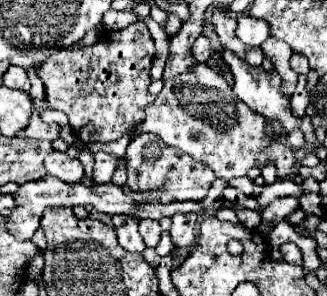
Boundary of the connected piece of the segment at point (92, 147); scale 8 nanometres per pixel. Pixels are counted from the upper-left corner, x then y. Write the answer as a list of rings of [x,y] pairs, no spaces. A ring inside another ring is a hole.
[[[122,135],[118,141],[110,143],[89,143],[87,148],[92,154],[96,153],[96,151],[102,150],[108,153],[114,153],[114,155],[118,155],[118,157],[124,157],[128,141],[130,141],[130,137],[128,137],[128,135]]]

